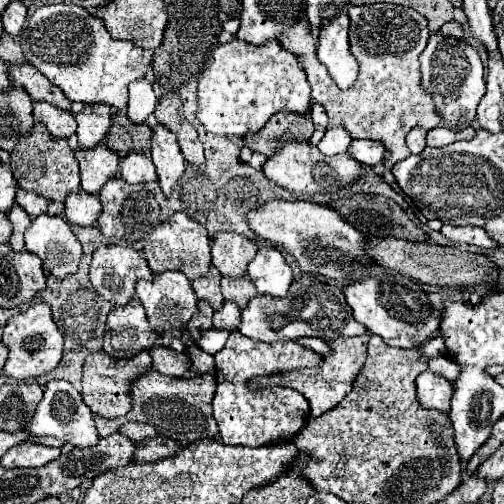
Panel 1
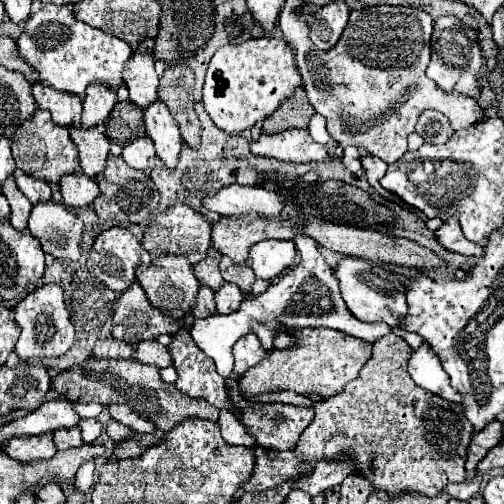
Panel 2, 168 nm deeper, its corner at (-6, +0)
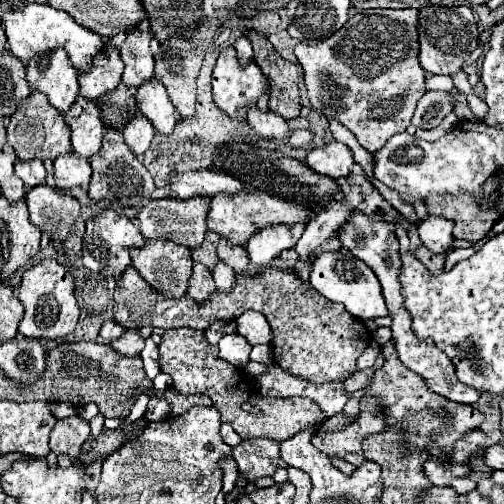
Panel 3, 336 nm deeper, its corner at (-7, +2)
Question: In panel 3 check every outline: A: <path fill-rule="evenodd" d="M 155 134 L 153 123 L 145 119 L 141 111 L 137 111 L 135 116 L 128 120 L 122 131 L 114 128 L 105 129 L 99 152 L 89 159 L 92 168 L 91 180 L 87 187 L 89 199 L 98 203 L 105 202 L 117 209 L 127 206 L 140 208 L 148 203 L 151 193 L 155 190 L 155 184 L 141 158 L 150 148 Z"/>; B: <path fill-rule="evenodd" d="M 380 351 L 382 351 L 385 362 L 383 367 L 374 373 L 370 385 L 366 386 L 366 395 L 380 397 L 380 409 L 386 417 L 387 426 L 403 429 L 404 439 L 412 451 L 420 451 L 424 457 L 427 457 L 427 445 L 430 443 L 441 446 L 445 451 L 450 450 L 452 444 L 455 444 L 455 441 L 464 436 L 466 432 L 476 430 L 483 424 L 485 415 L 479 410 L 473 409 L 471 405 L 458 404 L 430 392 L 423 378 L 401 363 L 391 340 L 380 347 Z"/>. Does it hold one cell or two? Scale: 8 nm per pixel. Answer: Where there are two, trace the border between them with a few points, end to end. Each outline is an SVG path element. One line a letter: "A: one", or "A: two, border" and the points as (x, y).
A: two, border (122, 131), (124, 143), (140, 158)
B: one

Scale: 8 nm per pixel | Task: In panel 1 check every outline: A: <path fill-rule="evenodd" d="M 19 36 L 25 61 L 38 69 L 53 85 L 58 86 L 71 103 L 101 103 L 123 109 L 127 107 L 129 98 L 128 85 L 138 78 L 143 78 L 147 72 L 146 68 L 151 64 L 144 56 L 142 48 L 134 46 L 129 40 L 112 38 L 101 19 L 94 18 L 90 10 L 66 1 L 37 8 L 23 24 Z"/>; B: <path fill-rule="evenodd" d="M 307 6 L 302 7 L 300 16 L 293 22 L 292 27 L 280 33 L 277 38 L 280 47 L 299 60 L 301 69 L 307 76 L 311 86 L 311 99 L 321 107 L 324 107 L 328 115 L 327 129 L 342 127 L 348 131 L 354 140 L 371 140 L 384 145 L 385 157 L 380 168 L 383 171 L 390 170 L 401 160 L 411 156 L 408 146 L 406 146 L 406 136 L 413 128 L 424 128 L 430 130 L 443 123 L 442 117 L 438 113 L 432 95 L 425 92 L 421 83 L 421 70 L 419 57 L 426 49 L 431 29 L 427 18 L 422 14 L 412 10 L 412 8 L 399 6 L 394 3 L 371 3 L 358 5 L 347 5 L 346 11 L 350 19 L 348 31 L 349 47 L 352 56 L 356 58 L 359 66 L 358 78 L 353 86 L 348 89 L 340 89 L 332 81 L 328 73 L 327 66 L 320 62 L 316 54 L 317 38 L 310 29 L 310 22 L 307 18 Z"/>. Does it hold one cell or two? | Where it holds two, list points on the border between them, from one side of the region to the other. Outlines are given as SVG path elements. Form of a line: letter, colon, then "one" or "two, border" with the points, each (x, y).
A: one
B: one

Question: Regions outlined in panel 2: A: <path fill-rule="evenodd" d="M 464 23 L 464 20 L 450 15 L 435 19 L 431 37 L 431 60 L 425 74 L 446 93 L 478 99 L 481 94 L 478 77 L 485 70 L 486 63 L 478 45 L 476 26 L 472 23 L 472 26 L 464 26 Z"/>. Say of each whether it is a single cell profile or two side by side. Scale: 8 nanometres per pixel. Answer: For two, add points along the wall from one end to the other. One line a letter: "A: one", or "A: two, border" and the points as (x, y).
A: one

